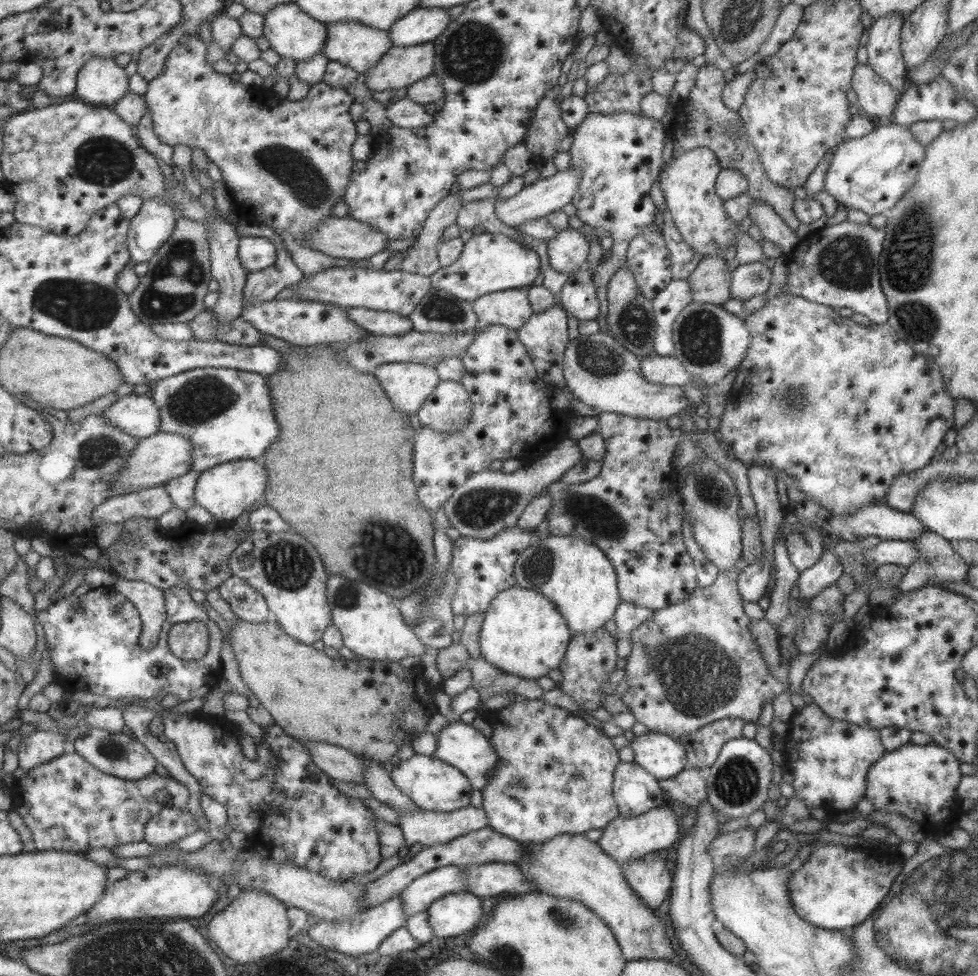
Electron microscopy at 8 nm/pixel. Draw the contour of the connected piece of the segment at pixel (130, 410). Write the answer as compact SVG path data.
M149 393L117 397L99 415L105 422L133 438L145 438L158 430L157 407Z

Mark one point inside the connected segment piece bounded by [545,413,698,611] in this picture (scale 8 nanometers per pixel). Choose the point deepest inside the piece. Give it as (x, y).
(632, 512)

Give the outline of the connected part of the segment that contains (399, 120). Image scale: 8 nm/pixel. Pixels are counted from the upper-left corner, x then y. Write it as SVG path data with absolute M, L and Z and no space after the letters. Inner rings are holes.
M407 97L393 98L386 104L385 116L393 125L401 128L419 128L427 126L434 115L427 114L423 105L417 104Z

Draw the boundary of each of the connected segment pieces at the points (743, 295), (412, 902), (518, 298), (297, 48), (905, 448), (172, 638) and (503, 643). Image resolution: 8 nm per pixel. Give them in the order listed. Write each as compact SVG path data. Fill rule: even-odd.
M763 261L737 265L730 275L729 297L733 300L746 301L763 295L771 282L771 271Z
M447 865L418 876L398 896L404 916L413 916L424 911L436 898L459 891L466 892L464 876L458 866Z
M523 289L501 290L471 302L481 325L501 325L517 330L534 313Z
M295 3L275 6L273 10L263 15L263 37L267 39L269 48L277 52L281 58L297 62L321 54L325 46L325 36L327 36L325 24L310 18Z
M788 293L767 299L765 304L749 313L743 321L749 331L749 346L741 362L735 368L733 383L725 400L716 431L718 443L730 453L731 458L742 462L747 468L750 466L765 468L767 466L773 470L787 473L790 477L795 478L798 482L798 490L806 493L806 497L821 508L829 509L829 512L833 512L837 516L851 516L857 510L873 504L885 505L887 486L891 486L890 482L893 478L900 474L919 470L931 462L929 460L933 458L945 433L952 428L956 399L947 394L937 363L905 344L886 322L861 326L849 317L841 317L832 307L809 302L805 298ZM737 394L749 394L747 398L743 398L739 402L739 410L737 410Z
M200 621L176 623L168 630L166 644L173 656L192 661L205 654L208 636L207 628Z
M513 586L497 593L489 603L477 644L480 657L505 674L536 680L558 668L572 635L548 598L535 590Z

